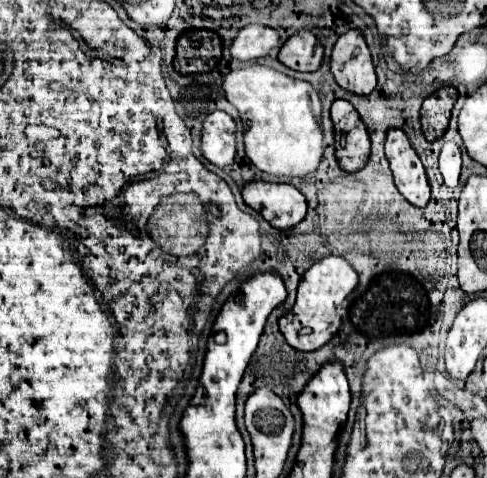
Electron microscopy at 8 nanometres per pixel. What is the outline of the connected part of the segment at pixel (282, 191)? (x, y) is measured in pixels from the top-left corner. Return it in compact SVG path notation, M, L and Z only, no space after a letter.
M251 182L243 188L243 198L277 230L295 228L307 214L305 196L291 184Z

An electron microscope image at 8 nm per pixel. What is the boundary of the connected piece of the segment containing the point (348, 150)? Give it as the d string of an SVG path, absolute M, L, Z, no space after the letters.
M335 100L331 106L331 118L335 126L335 154L339 166L347 172L361 170L371 152L369 132L353 104L347 100Z

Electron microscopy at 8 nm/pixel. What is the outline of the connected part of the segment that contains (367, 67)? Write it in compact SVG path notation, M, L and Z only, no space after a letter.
M347 30L339 36L331 54L331 72L341 88L353 94L369 94L375 84L375 68L371 62L371 52L359 30Z

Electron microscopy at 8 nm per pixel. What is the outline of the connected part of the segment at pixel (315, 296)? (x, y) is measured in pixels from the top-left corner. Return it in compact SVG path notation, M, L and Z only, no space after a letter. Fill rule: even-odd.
M327 256L321 262L313 264L299 282L297 300L295 300L293 310L279 320L279 328L281 328L287 344L291 344L295 350L303 350L303 352L313 352L313 350L321 348L323 344L327 344L339 332L339 326L341 326L341 316L337 312L337 306L357 288L357 284L359 284L357 272L345 258ZM303 326L309 326L313 332L307 336L301 336L299 330Z

